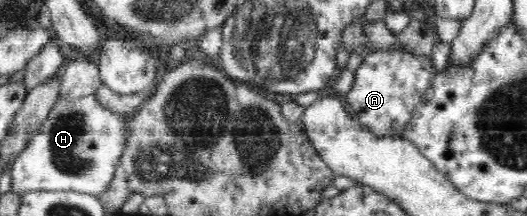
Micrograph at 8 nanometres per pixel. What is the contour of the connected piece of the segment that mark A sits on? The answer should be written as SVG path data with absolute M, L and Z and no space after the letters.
M405 47L392 49L373 49L365 53L361 66L354 71L351 88L346 92L345 98L349 108L357 115L362 123L373 134L402 137L405 125L415 112L416 106L421 104L423 96L437 76L434 60L430 56L418 56L407 51Z

